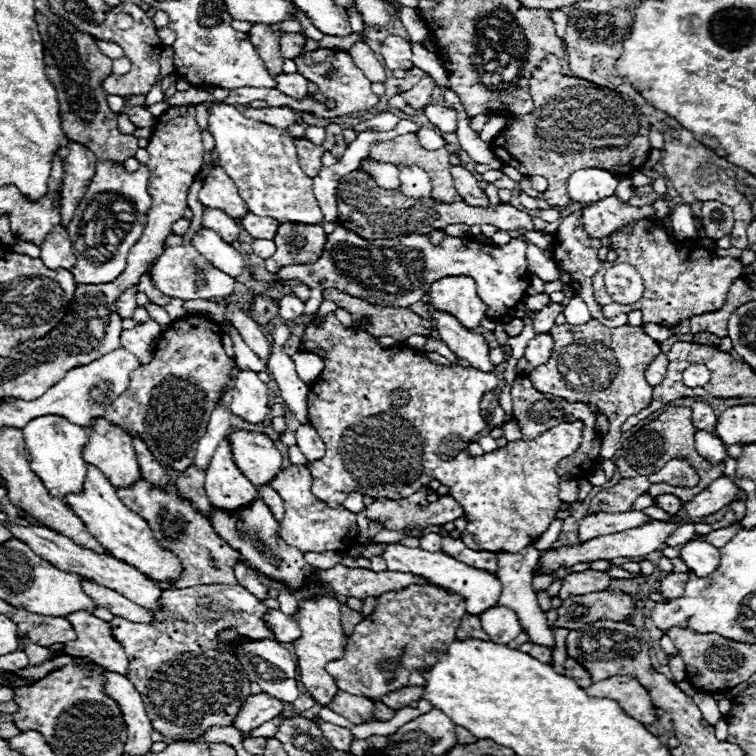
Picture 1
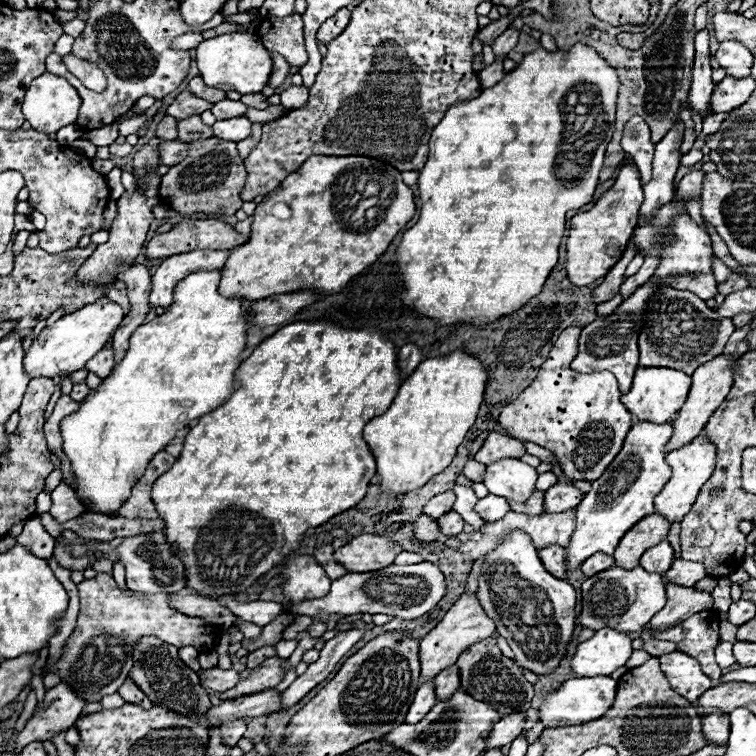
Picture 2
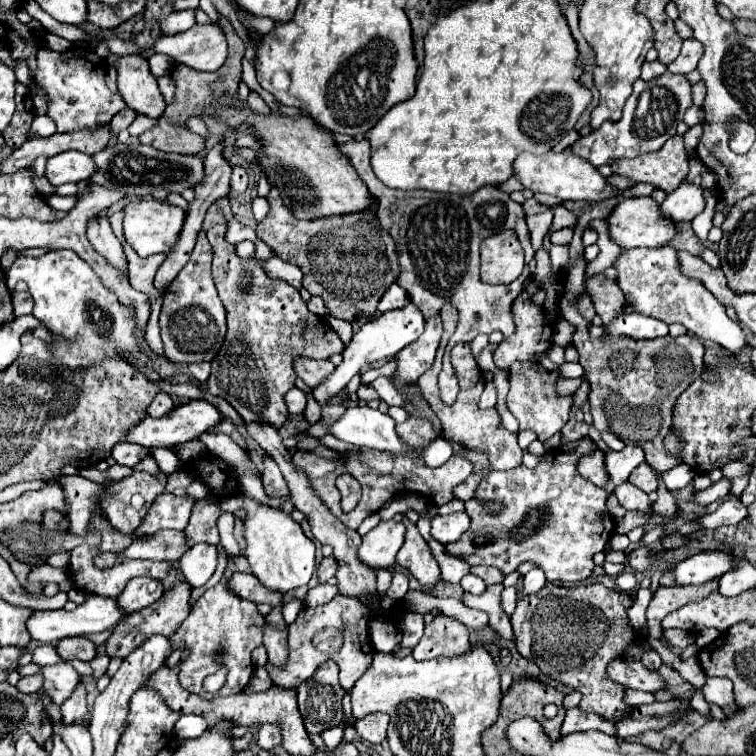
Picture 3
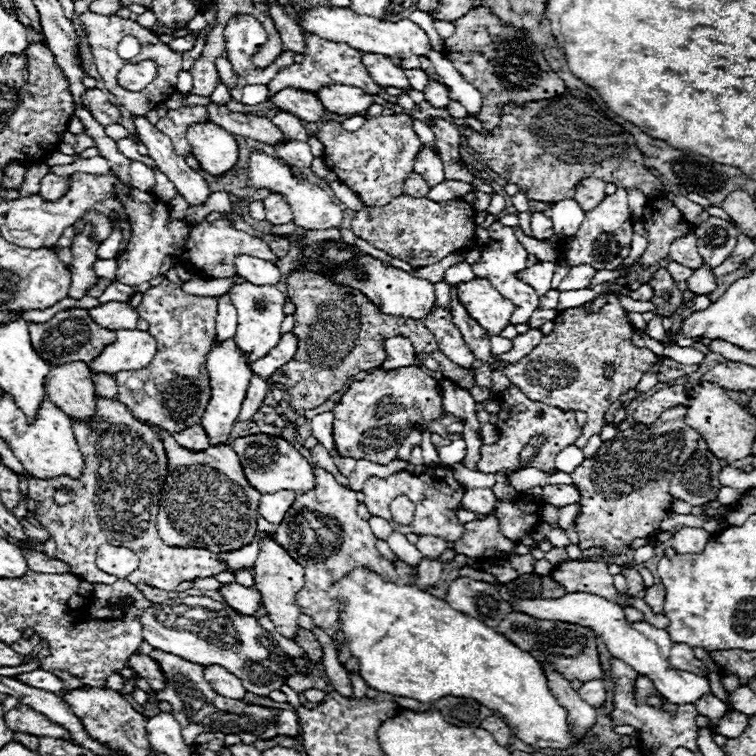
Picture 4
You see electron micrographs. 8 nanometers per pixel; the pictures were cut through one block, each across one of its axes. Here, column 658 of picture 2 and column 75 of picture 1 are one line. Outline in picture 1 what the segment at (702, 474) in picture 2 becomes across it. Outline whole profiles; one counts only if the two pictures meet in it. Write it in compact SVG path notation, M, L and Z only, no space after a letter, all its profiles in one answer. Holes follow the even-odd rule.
M88 464L82 492L80 494L68 494L66 502L70 504L72 512L76 512L76 516L80 516L80 520L84 520L84 526L88 528L88 532L104 548L112 550L114 558L132 564L134 568L138 568L140 572L148 574L154 580L166 580L168 582L170 578L176 578L182 574L178 558L172 552L162 550L158 546L146 520L142 520L138 514L134 514L132 510L128 510L122 504L122 500L116 496L114 486L108 482L108 478L104 478L104 474L94 464Z

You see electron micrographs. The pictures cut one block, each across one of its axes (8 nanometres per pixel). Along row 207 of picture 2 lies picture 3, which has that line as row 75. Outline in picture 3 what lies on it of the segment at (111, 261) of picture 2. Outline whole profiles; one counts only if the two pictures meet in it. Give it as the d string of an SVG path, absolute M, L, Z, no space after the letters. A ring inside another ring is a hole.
M110 54L106 60L118 70L118 90L128 108L150 118L160 118L166 102L158 88L156 76L148 68L148 60L142 58L140 54L132 56Z

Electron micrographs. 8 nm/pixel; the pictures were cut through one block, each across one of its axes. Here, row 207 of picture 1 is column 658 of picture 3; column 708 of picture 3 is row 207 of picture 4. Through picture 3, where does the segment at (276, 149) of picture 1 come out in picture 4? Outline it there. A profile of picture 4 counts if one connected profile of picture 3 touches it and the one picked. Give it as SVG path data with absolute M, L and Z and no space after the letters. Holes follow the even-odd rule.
M252 152L250 156L250 164L248 164L248 176L252 180L252 184L256 188L270 188L272 192L276 194L284 194L292 212L294 212L294 222L300 226L300 228L306 228L306 230L328 230L328 228L340 228L342 224L342 218L344 218L344 212L338 204L332 202L332 198L328 196L326 190L310 184L310 182L304 182L300 178L296 178L290 168L286 164L280 164L276 158L268 156L268 154L258 154L258 152Z

